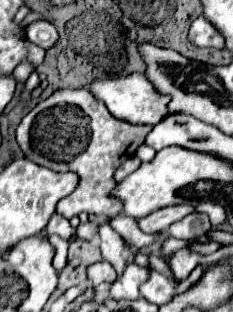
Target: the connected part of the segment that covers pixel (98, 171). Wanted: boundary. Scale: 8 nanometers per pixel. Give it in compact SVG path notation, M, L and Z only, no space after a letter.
M58 89L20 121L16 139L26 159L52 171L74 171L80 175L80 185L72 195L58 201L56 213L66 219L72 219L82 211L114 217L120 213L120 201L116 201L116 197L108 197L116 187L114 173L134 155L136 147L144 143L150 131L152 125L132 125L112 117L106 105L88 89Z

